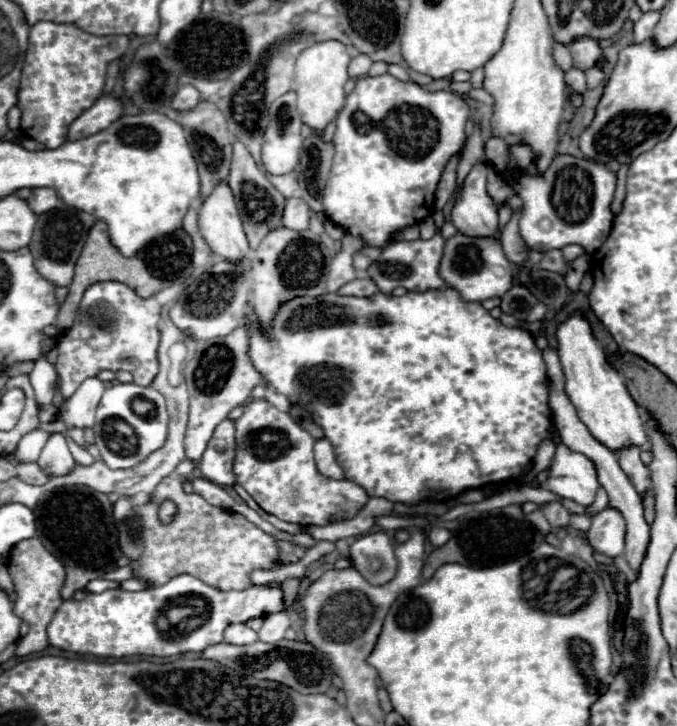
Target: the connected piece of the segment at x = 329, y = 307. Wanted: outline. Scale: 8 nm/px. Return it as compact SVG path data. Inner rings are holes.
M444 286L444 288L438 288L438 290L426 290L426 292L406 292L404 296L388 296L388 294L374 294L374 296L368 296L368 298L358 298L358 296L340 296L336 292L328 292L328 294L322 294L322 296L296 296L294 300L286 300L280 304L278 312L274 314L274 318L270 320L270 324L260 324L258 318L254 316L254 308L252 304L248 304L248 310L246 310L246 330L248 330L248 356L254 364L254 368L258 368L258 374L262 376L262 382L272 388L274 392L282 394L288 398L290 404L296 404L304 410L308 410L314 418L314 422L324 430L324 436L326 440L330 440L330 444L334 446L334 452L336 452L336 460L338 464L342 466L346 478L358 486L362 486L368 496L374 496L374 498L386 498L386 500L394 500L394 502L402 502L402 504L420 504L424 500L428 502L448 502L450 498L458 496L460 492L466 492L466 490L474 490L474 488L484 488L488 484L510 484L514 482L518 476L522 476L522 472L532 464L534 456L536 456L536 450L538 450L538 444L544 442L544 440L550 440L550 436L554 436L554 440L558 438L558 432L552 424L552 414L550 414L550 408L548 408L548 380L546 380L546 364L542 360L542 350L538 350L538 346L534 344L534 338L530 332L526 330L520 330L520 328L506 328L500 320L492 318L488 310L482 308L480 302L464 302L460 292L456 288L450 288L450 286Z

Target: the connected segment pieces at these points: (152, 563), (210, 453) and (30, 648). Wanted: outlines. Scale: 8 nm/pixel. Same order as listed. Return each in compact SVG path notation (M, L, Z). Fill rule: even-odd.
M164 478L158 484L158 488L154 490L152 500L148 500L146 504L134 504L132 498L128 498L128 496L118 498L114 502L112 514L114 514L114 524L118 530L118 548L130 560L134 578L146 580L148 586L166 584L170 578L174 578L178 574L192 574L192 576L200 578L202 582L206 582L212 588L218 588L222 592L246 590L246 588L254 586L250 580L250 574L254 570L276 570L282 566L280 548L272 536L262 532L256 524L252 524L250 520L246 520L238 512L220 510L220 508L208 504L198 494L184 494L180 478ZM166 500L176 504L176 514L168 524L164 524L158 516L158 510Z
M224 420L214 430L214 436L206 446L206 452L202 454L198 468L206 480L220 486L232 486L234 484L232 462L234 462L234 422Z
M30 538L30 540L22 540L20 544L16 544L12 548L8 572L14 580L14 590L18 594L16 602L14 602L14 614L30 624L30 632L20 640L20 644L16 648L16 656L22 658L22 656L42 652L48 646L46 626L50 624L54 612L64 602L64 598L60 596L60 588L64 584L64 566L56 556L52 556L44 548L44 544L38 538Z

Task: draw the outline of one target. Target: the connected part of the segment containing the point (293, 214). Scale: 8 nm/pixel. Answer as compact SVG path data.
M288 198L282 214L282 224L290 230L306 230L310 220L310 208L300 198Z

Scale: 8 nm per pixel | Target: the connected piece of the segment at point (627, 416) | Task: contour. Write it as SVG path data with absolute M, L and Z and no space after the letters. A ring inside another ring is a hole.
M574 314L558 326L556 338L562 370L566 376L566 394L590 434L598 442L606 444L606 448L610 448L612 452L630 446L644 446L648 442L646 414L630 398L624 382L620 380L620 374L606 362L604 350L600 350L594 342L590 324L580 314Z

